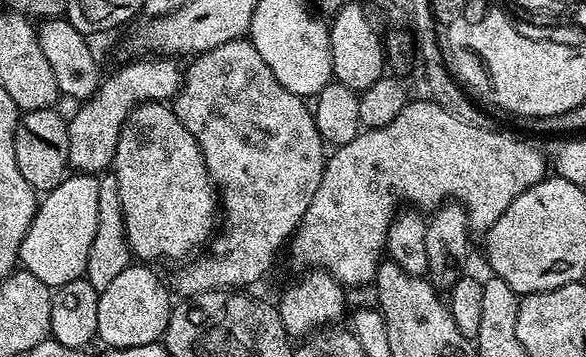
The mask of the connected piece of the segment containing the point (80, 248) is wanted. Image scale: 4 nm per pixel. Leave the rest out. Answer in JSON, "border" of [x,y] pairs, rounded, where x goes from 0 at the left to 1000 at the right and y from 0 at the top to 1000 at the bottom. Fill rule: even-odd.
{"border":[[[121,482],[87,541],[77,543],[67,560],[65,588],[48,636],[48,658],[41,664],[41,681],[31,717],[36,751],[44,754],[68,793],[97,804],[109,793],[123,793],[135,784],[147,762],[150,737],[150,703],[157,703],[157,669],[164,669],[164,591],[171,583],[169,499],[157,485]]]}

